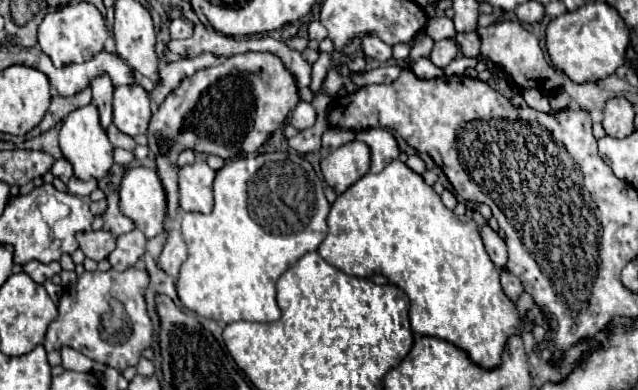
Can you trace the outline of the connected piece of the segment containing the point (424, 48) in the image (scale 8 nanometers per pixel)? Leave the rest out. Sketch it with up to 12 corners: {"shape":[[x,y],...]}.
{"shape":[[424,33],[412,47],[410,61],[430,57],[434,41]]}

